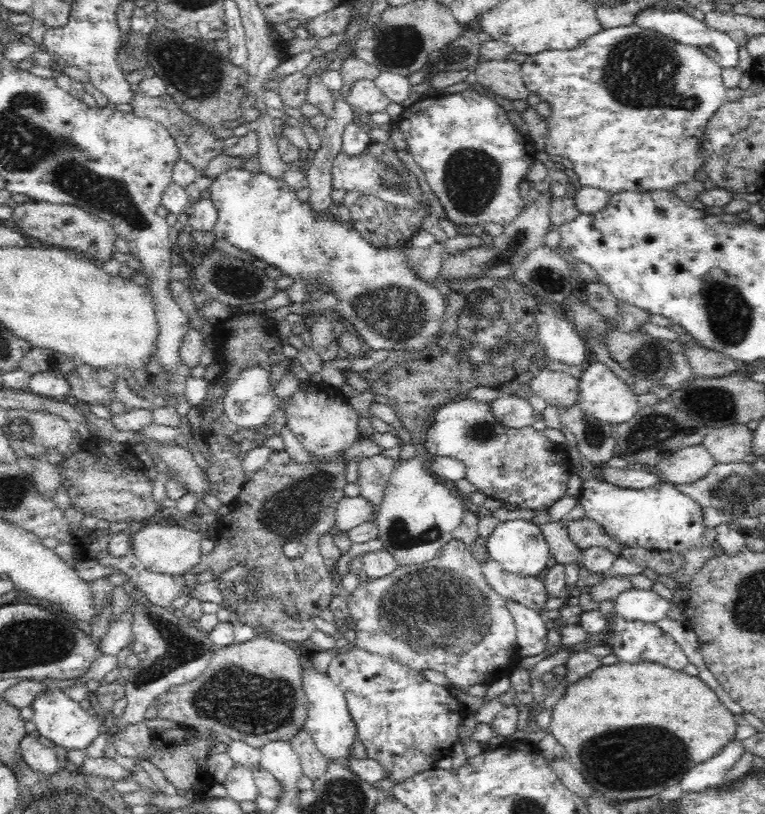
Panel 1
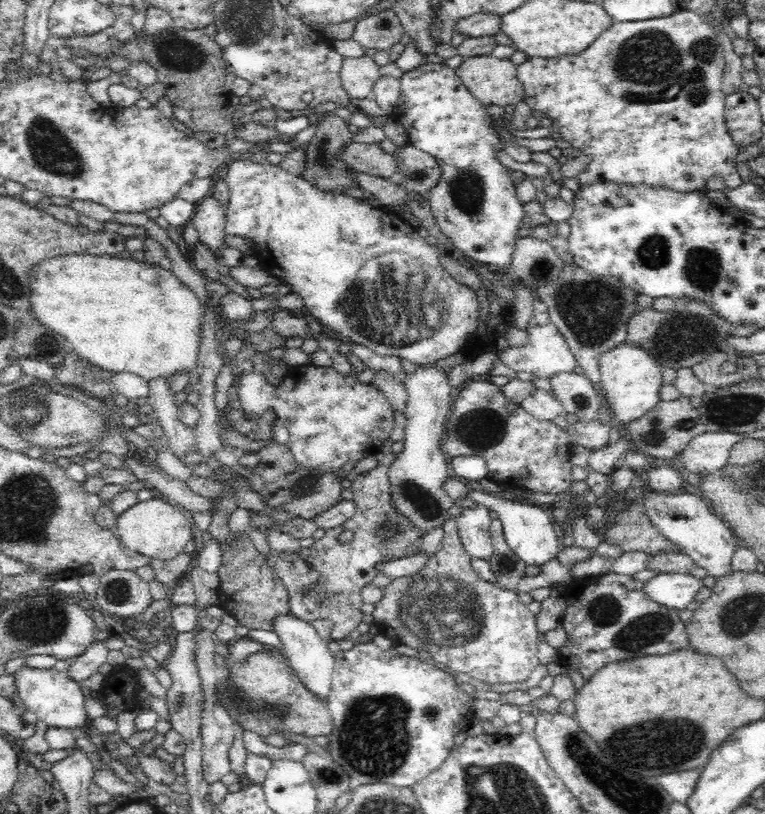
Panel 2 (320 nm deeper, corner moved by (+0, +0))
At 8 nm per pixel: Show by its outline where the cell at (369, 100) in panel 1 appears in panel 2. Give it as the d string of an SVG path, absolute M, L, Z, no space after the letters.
M370 55L346 57L339 70L342 86L352 98L368 98L372 96L374 83L381 77L378 68Z

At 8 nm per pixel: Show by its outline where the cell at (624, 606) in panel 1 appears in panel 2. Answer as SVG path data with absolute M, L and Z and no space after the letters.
M685 572L660 573L644 584L648 599L669 609L686 608L704 586L702 578Z

